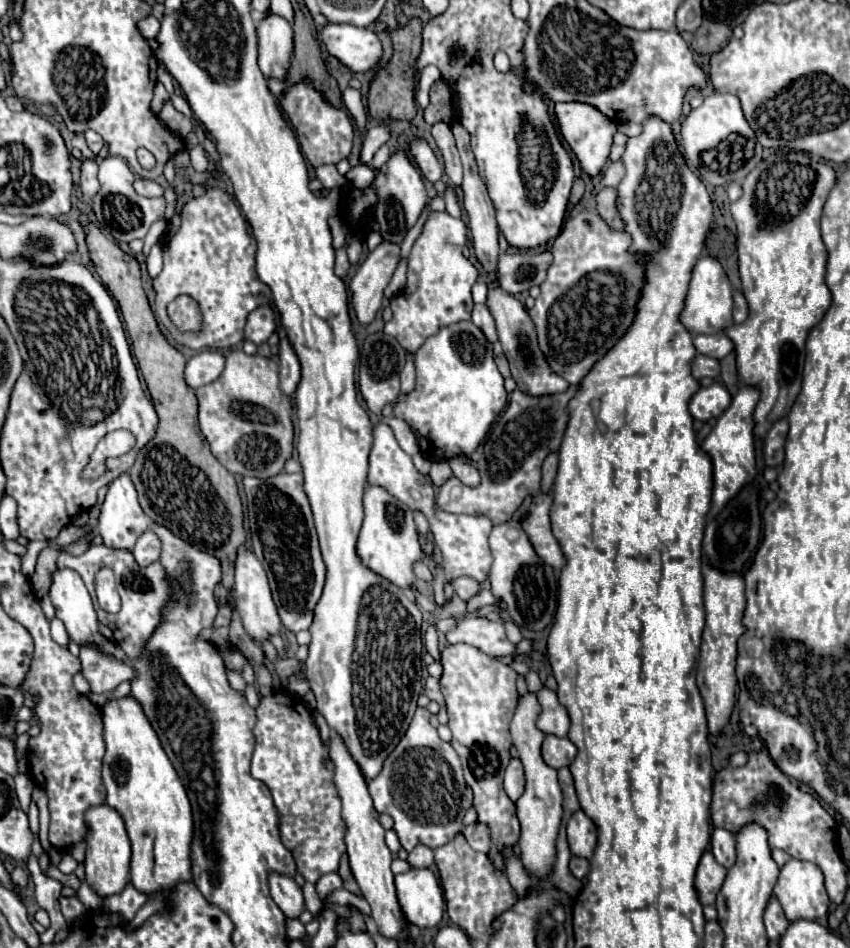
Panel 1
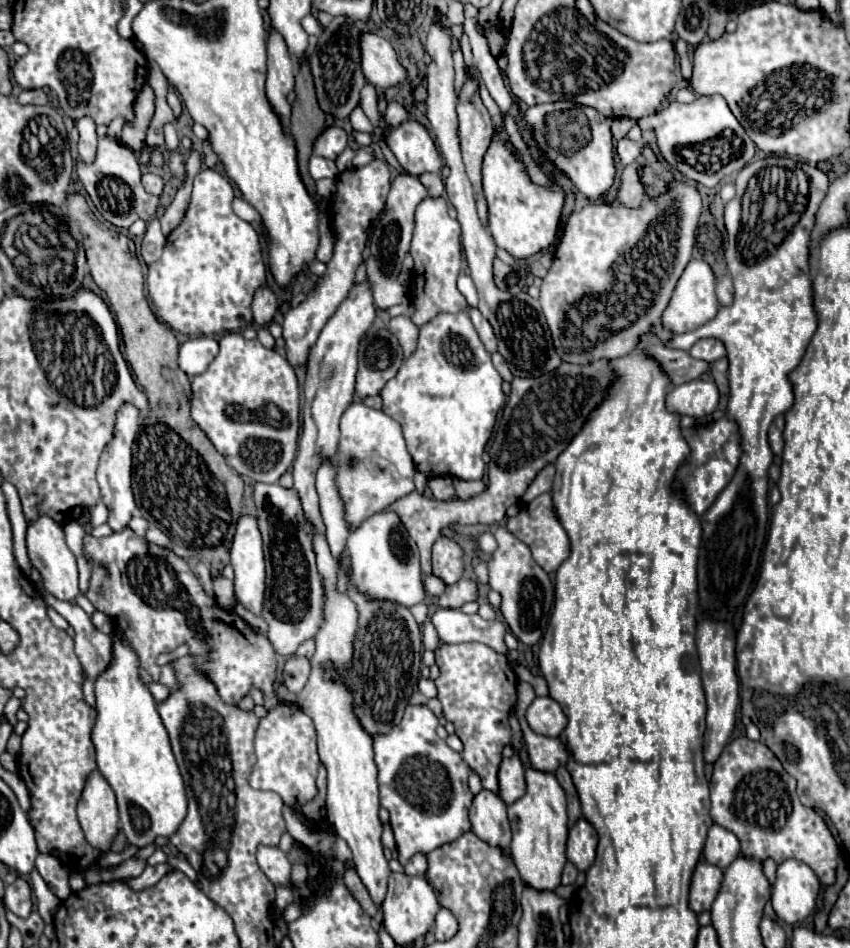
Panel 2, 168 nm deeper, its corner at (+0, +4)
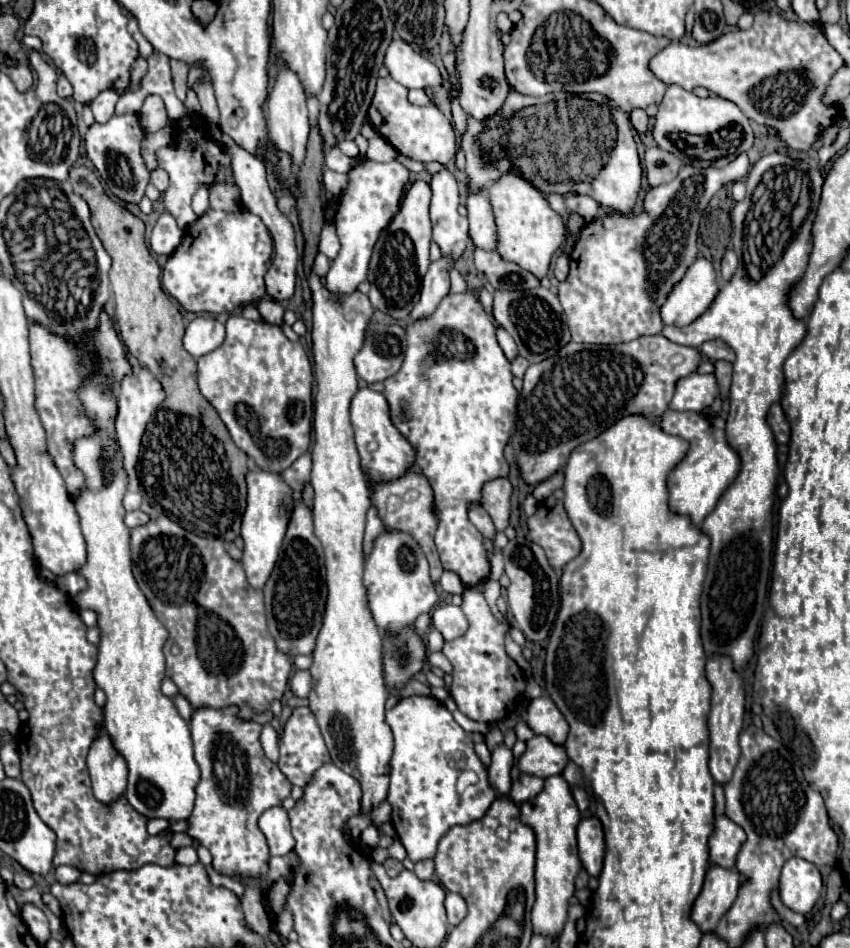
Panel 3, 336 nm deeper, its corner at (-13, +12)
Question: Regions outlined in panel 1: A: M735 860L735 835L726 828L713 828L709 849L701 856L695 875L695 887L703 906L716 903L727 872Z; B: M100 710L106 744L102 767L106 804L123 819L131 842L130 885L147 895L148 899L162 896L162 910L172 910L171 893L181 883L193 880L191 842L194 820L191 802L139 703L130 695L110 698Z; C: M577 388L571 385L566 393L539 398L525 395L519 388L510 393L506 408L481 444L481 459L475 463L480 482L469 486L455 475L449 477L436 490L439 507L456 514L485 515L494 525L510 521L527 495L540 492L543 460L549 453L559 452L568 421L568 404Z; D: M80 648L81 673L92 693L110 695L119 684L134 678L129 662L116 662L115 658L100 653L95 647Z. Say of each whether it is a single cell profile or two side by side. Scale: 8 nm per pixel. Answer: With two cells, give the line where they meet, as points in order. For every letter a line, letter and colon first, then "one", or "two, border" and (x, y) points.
A: two, border (709, 849), (714, 858), (727, 870)
B: one
C: one
D: one

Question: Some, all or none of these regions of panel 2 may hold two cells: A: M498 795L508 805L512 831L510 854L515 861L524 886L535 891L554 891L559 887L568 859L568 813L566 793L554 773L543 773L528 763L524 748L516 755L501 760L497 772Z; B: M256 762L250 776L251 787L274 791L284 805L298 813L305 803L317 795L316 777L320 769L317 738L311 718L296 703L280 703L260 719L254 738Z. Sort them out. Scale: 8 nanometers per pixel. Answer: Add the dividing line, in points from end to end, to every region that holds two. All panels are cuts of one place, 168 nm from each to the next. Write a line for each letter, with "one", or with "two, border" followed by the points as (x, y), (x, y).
A: two, border (518, 753), (524, 768), (525, 792), (508, 805)
B: one

